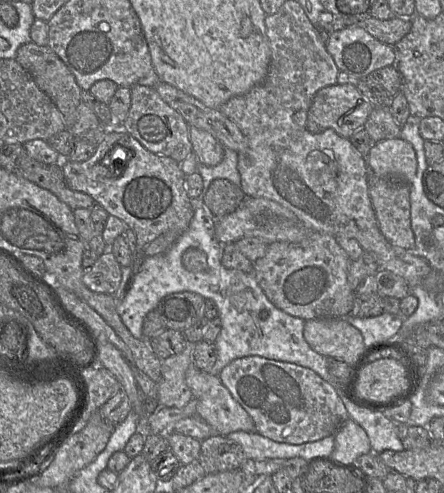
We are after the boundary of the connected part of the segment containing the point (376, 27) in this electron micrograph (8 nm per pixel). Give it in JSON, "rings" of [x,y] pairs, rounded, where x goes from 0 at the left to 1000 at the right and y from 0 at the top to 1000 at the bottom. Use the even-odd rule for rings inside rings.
{"rings":[[[829,32],[809,41],[802,53],[813,55],[856,85],[887,93],[923,65],[928,47],[926,37],[887,34],[876,41],[856,41]]]}

